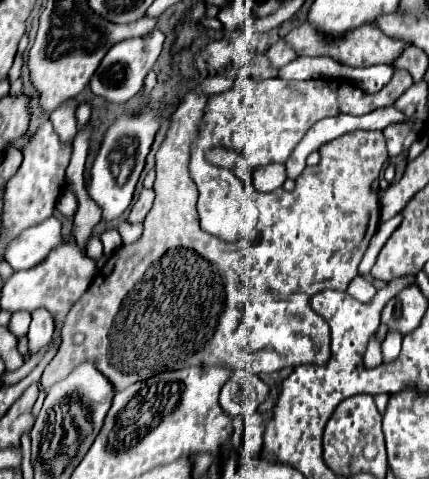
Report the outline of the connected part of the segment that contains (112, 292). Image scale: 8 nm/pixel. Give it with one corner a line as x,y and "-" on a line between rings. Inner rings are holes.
194,88
186,90
186,94
182,96
180,104
176,106
174,114
170,116
170,128
166,132
164,142
160,144
158,152
156,152
156,182
154,182
154,192
156,192
156,200
152,210
148,212
148,216
144,218
144,232
142,236
132,242
132,244
124,244
120,246
108,260
106,264
100,268
98,278
92,280
92,286
84,292
84,298
80,298
80,302
76,302
76,306
72,306
72,310
68,312
68,320
64,322
64,330
62,330
62,346
58,348
56,356
50,360
50,364
46,366
40,384
44,388
54,386
56,382
60,382
62,378
66,378
74,368
78,368
82,362
92,362
106,378
108,382
112,382
114,390
120,392
126,386
146,380
154,374
166,372
166,370
180,370
186,366
222,366
222,368
230,368
230,370
246,370
250,374
260,374
260,372
278,372
282,368
296,368
300,364
310,364
310,366
324,366
330,358
330,330
326,326
326,322
316,316
312,312
312,308
308,306
308,298
320,290
346,290
348,282
358,274
358,264
368,248
370,238
374,236
374,232
378,230
380,224
380,200
376,196
376,192
372,192
372,182
378,178
382,164
388,158
388,152
384,150
384,136
380,130
372,130
372,132
348,132
342,134
340,138
334,138
332,142
326,142
320,146
320,164
316,166
306,166
306,170
296,178
296,188
292,192
286,192
282,188
274,190
266,194
266,199
258,199
256,206
259,210
259,220
257,226
252,231
248,239
240,239
234,244
228,244
224,240
218,240
216,236
204,232
200,228
200,220
198,220
198,210
196,210
196,202
198,202
198,188
196,182
190,176
190,154
192,154
192,146
196,142
196,136
200,134
200,124
202,124
202,116
204,116
204,108
208,104
210,96
208,94
198,94
-
259,230
260,242
253,242
254,231

